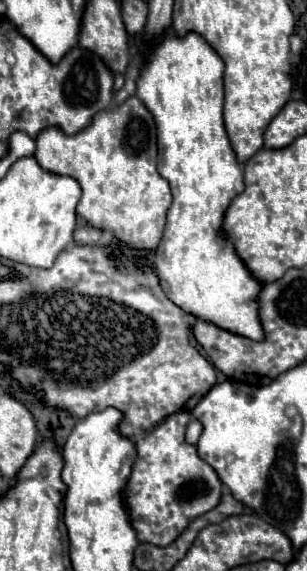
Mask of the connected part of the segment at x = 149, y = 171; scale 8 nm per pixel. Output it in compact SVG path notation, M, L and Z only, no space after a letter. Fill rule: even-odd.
M128 97L126 103L100 111L88 129L72 137L56 127L44 129L36 139L34 157L44 171L78 181L82 197L76 213L90 227L110 231L130 249L146 253L158 249L172 195L168 181L156 169L158 147L154 117L138 97Z

